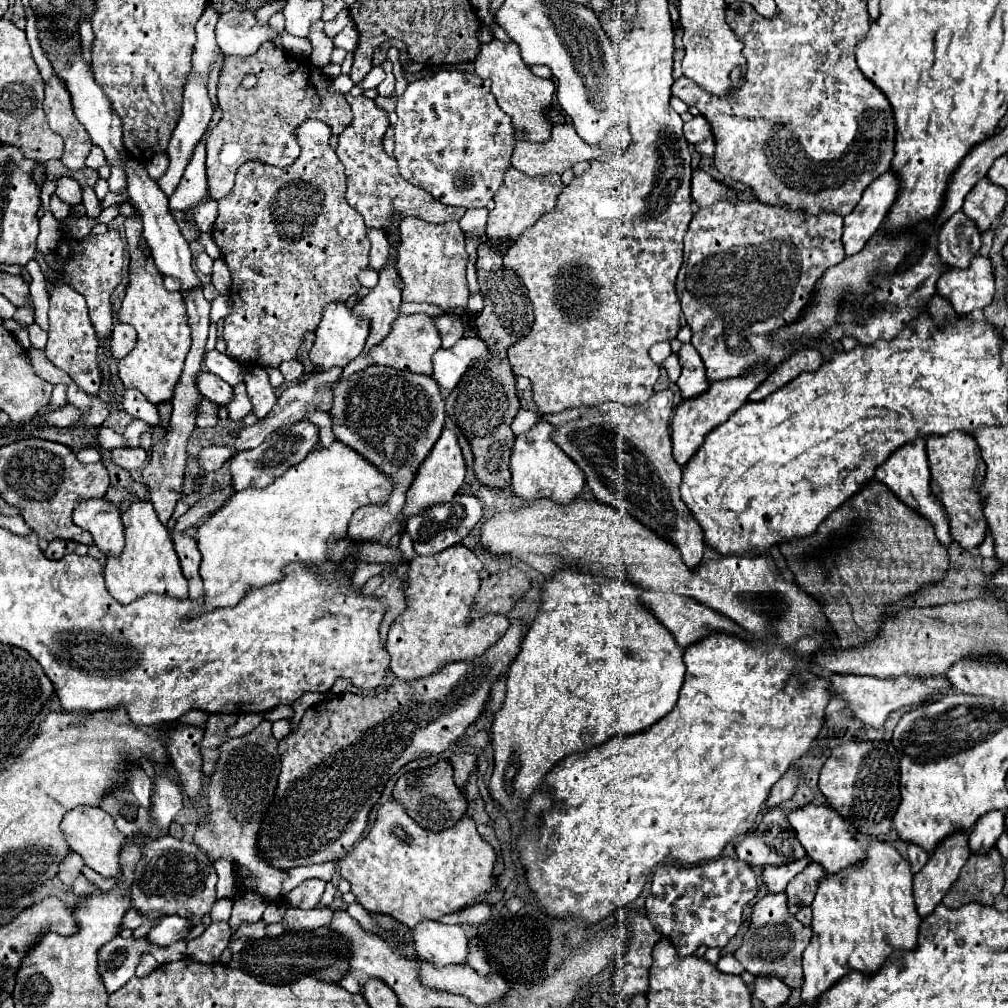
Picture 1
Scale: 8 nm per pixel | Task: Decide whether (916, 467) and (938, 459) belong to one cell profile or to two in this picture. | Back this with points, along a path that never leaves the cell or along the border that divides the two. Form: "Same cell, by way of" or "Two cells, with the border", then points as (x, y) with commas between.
Two cells, with the border (926, 438), (931, 491), (937, 498), (937, 501), (945, 508), (952, 539)

